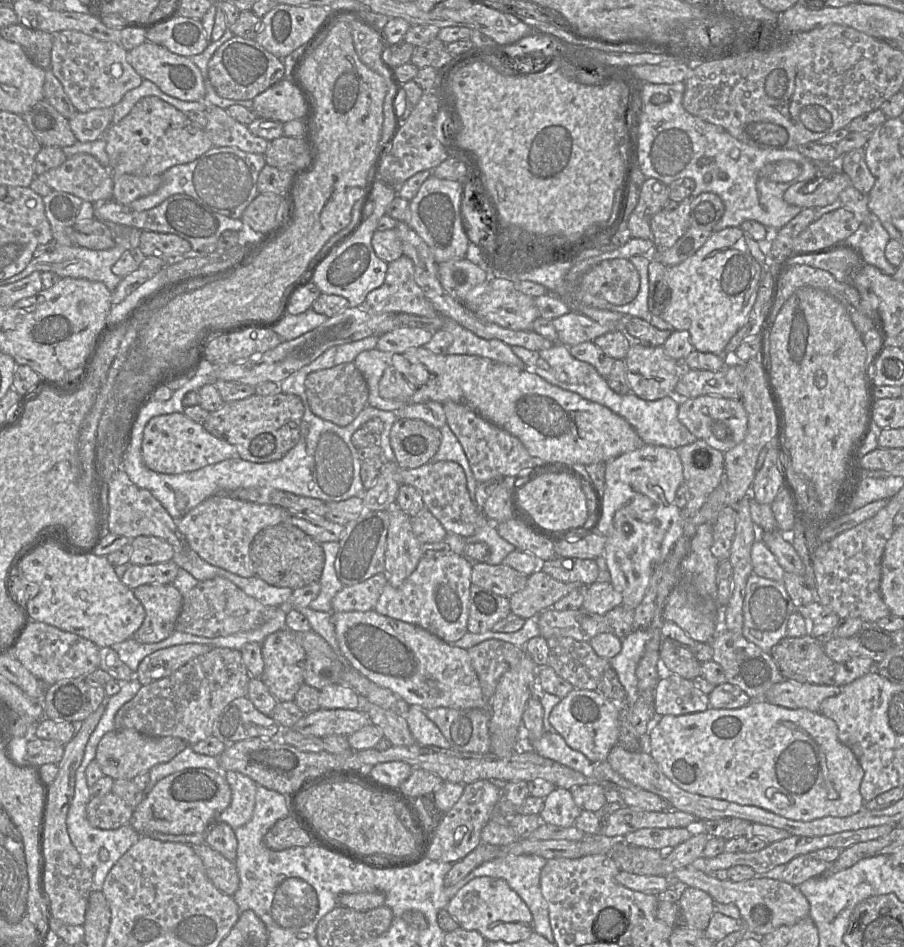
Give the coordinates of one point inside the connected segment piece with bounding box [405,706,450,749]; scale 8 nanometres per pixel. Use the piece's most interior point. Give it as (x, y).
(424, 731)

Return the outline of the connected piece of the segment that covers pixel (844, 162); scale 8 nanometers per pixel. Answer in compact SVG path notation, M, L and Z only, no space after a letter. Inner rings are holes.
M864 148L855 149L840 157L838 170L846 173L854 188L868 195L874 186L875 178L865 161Z

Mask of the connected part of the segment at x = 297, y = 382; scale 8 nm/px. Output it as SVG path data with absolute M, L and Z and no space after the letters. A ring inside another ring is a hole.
M369 336L364 339L331 347L321 354L312 363L292 373L279 383L280 391L300 397L304 406L304 414L300 425L300 439L298 443L280 460L254 463L241 459L231 458L222 462L205 466L201 469L180 474L163 474L150 470L144 464L141 455L143 431L149 420L155 416L171 413L183 413L183 397L189 391L198 391L205 384L211 383L211 376L202 370L186 383L175 390L167 401L151 401L142 409L134 426L131 443L122 457L122 470L137 487L148 490L174 519L179 519L209 497L232 493L244 488L274 488L295 495L315 498L324 502L338 502L362 494L365 490L360 477L361 460L357 449L351 442L353 433L365 422L379 418L383 422L384 430L391 431L396 421L394 411L384 411L371 406L365 406L357 417L347 426L338 425L314 415L308 404L305 393L305 379L311 372L323 370L343 363L354 362L356 356L365 350L376 348L378 336Z

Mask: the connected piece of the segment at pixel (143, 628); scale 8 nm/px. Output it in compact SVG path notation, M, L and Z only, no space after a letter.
M146 584L132 591L145 610L145 618L131 638L142 644L168 638L181 612L181 593L172 584Z

